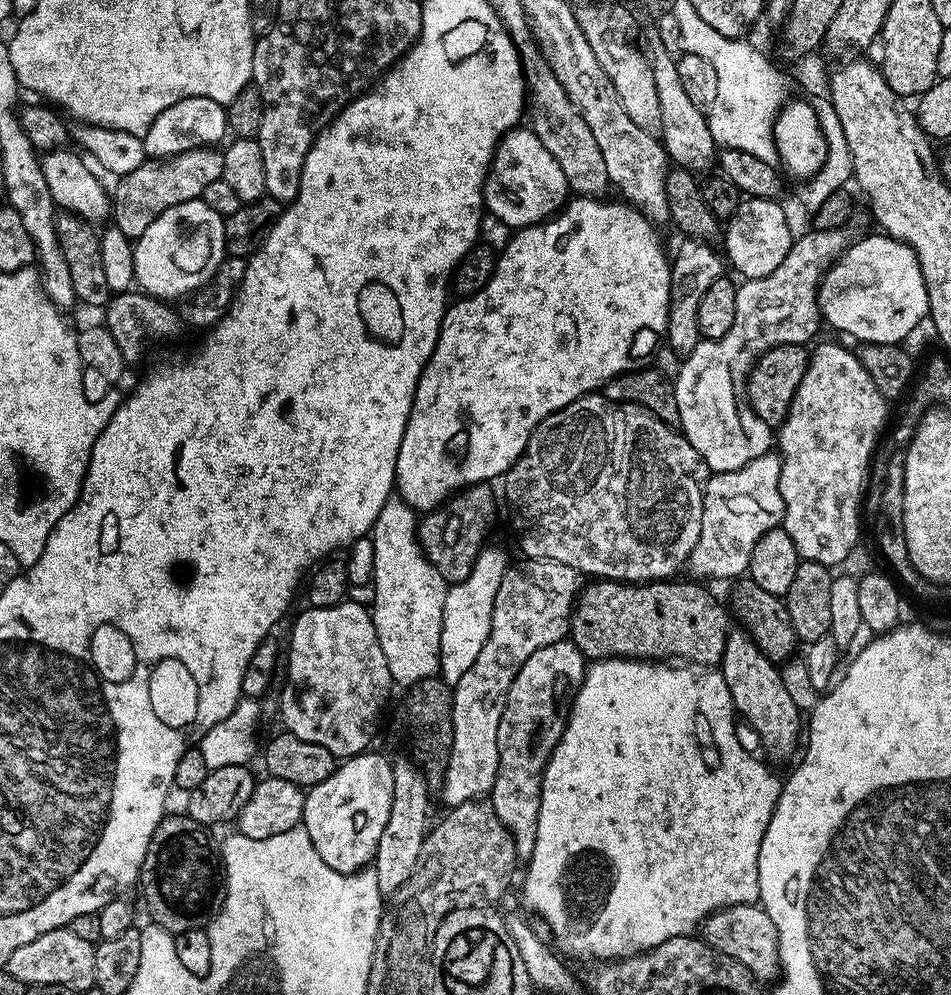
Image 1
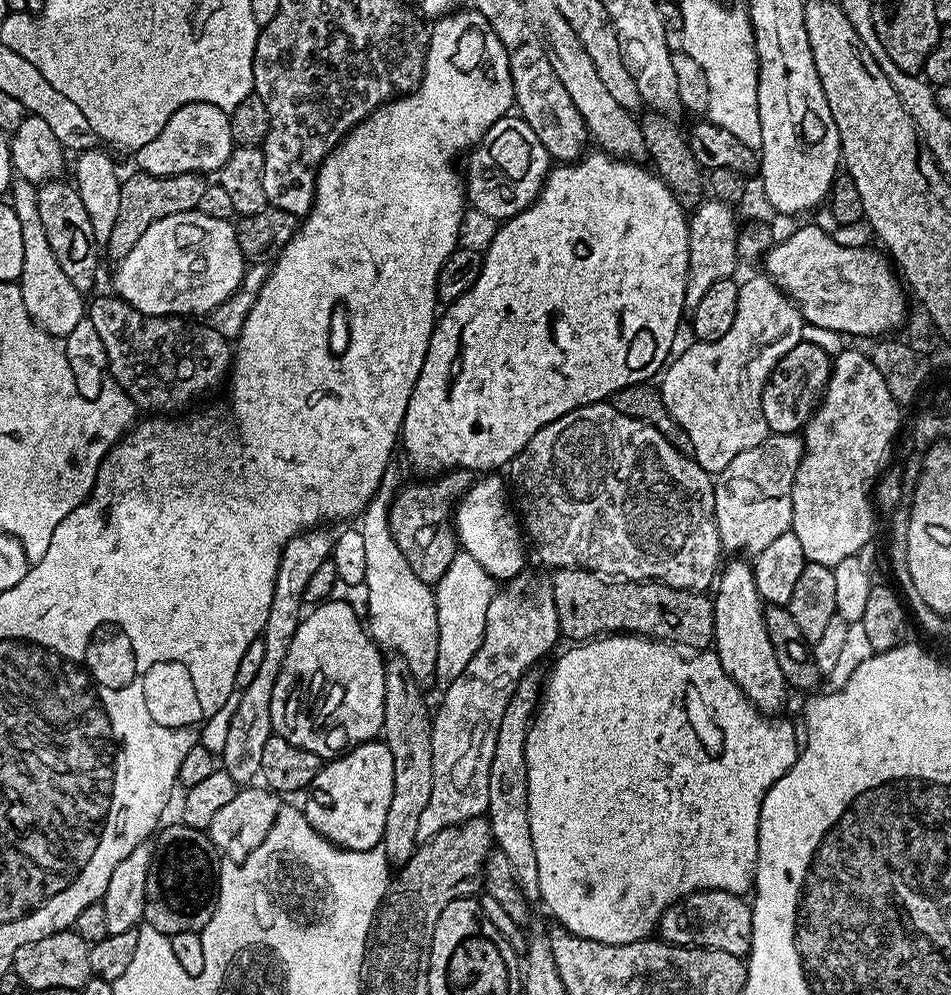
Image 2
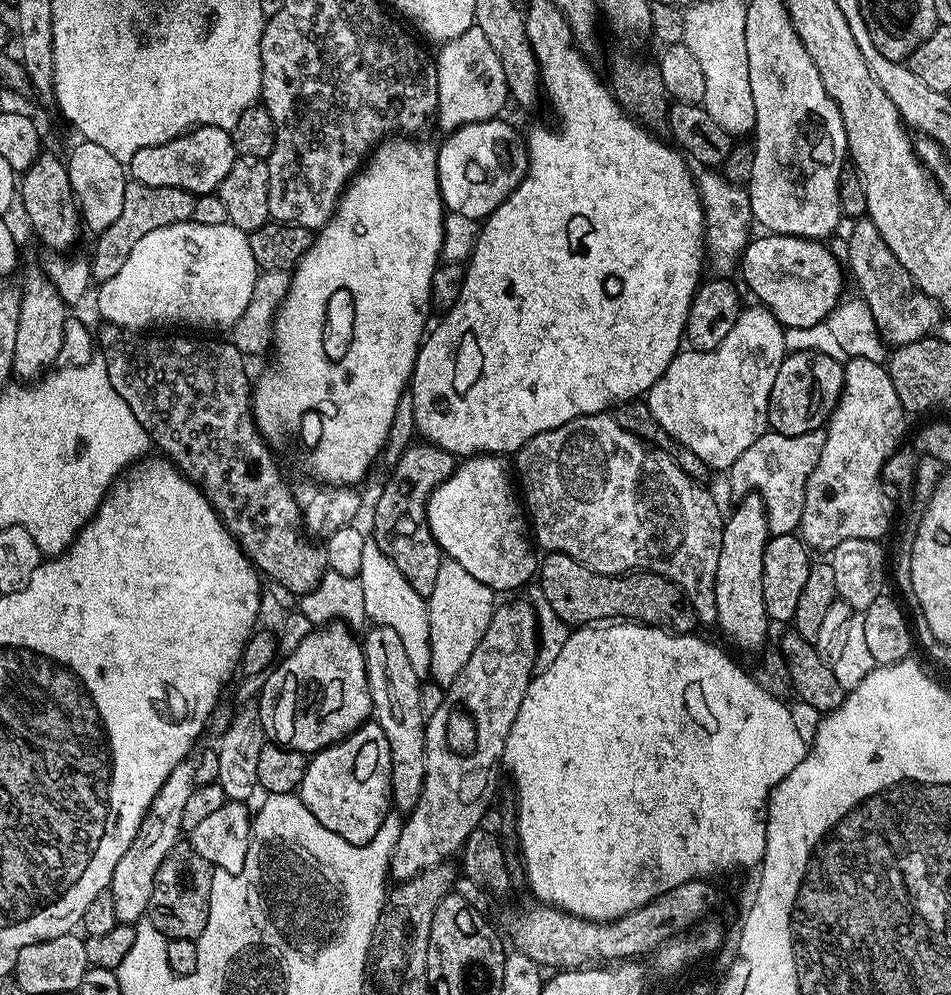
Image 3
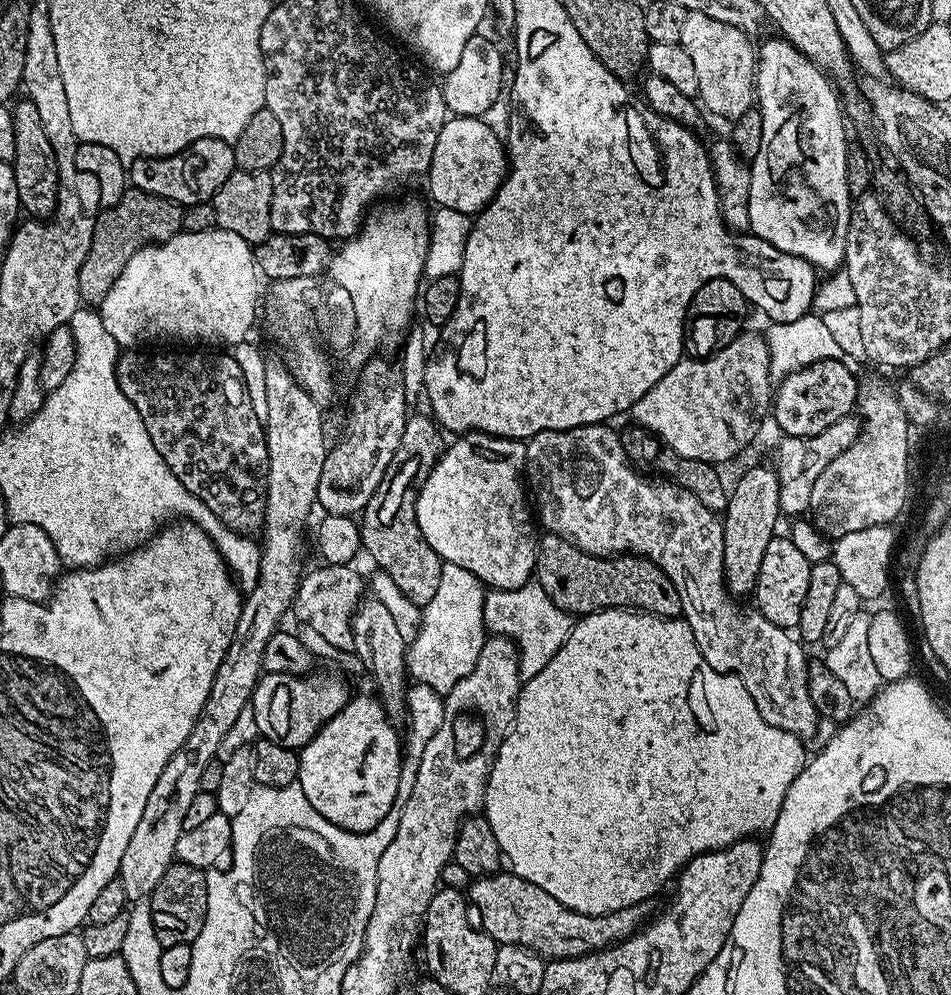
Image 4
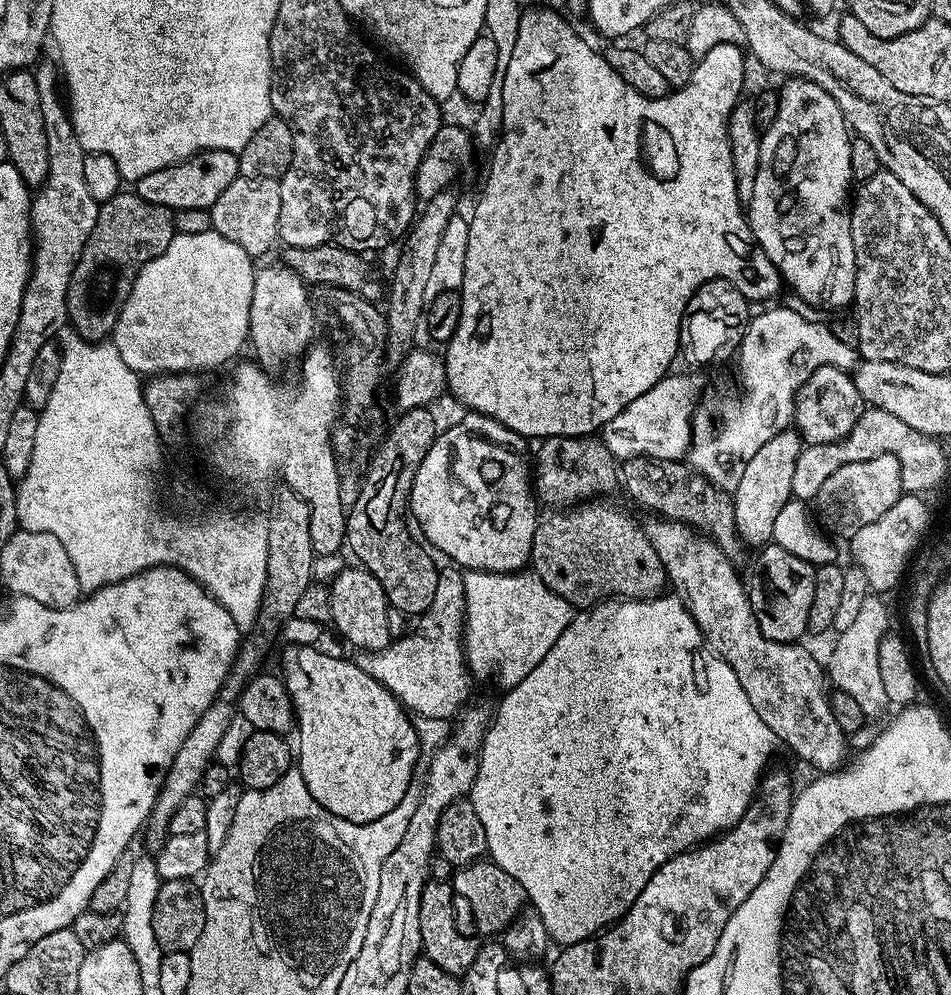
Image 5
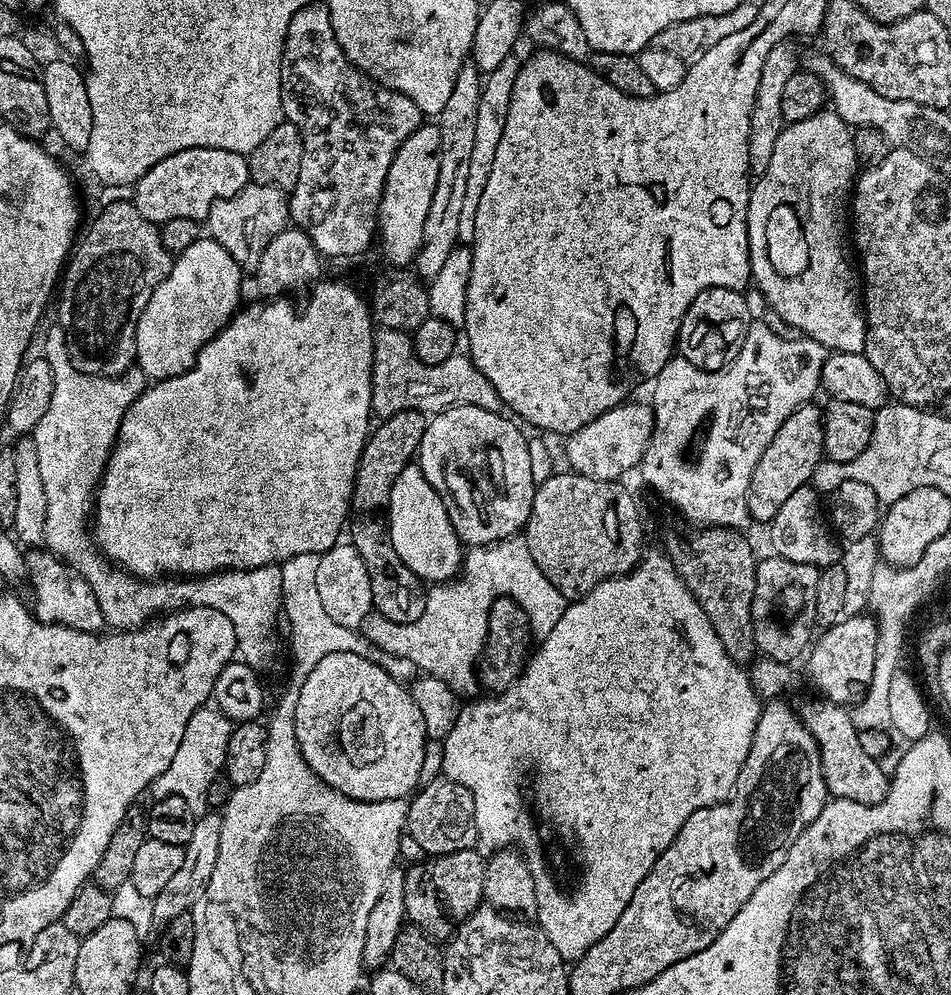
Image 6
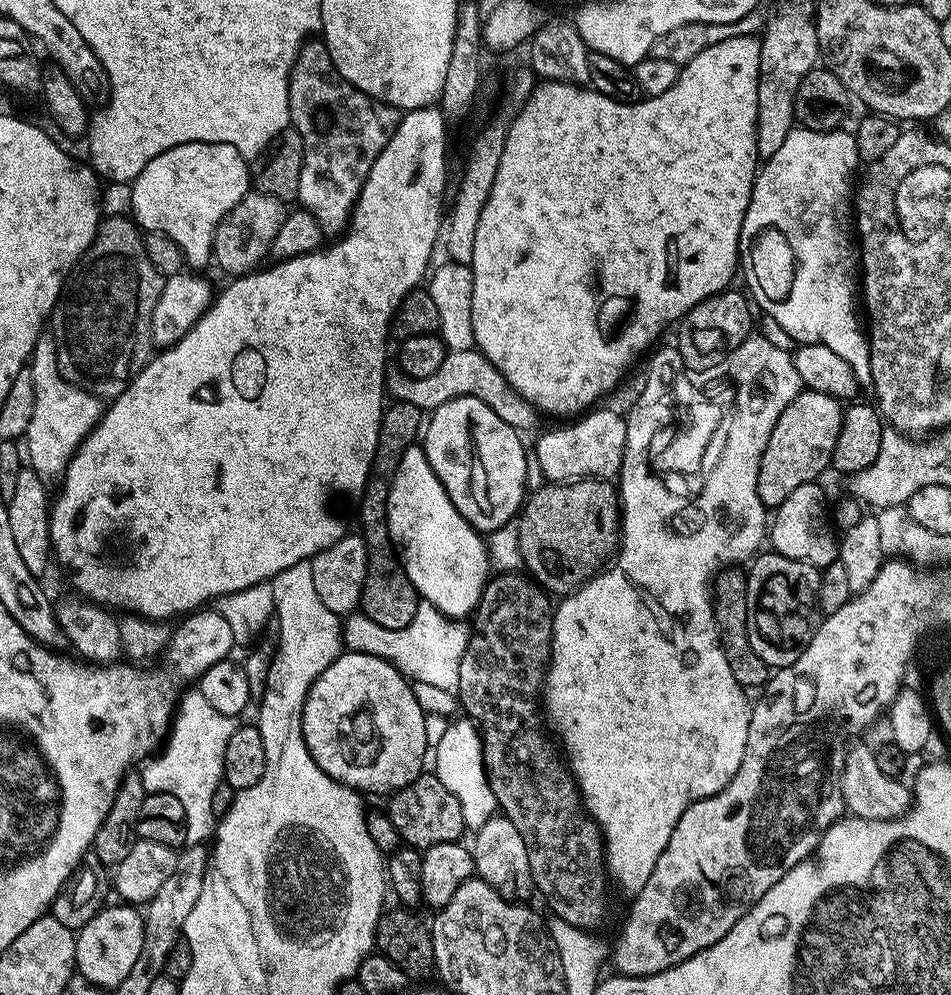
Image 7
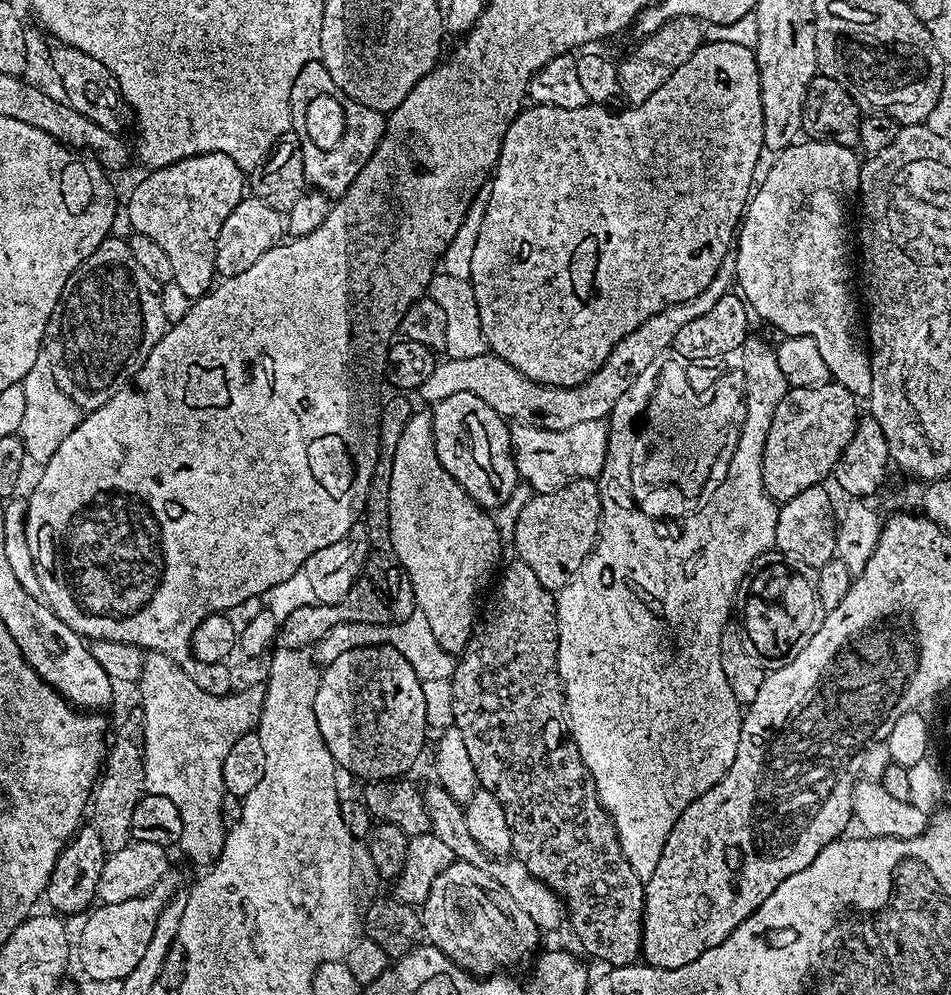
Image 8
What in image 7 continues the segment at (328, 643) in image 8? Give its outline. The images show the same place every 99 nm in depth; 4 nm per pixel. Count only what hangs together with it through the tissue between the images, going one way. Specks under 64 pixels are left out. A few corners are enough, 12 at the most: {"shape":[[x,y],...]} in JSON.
{"shape":[[420,602],[410,626],[342,620],[347,651],[456,694],[469,625]]}

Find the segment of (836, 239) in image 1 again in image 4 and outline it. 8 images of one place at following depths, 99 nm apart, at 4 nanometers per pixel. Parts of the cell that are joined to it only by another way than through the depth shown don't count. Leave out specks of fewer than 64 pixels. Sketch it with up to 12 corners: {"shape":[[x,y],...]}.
{"shape":[[768,342],[681,358],[630,409],[687,460],[723,466],[774,400]]}

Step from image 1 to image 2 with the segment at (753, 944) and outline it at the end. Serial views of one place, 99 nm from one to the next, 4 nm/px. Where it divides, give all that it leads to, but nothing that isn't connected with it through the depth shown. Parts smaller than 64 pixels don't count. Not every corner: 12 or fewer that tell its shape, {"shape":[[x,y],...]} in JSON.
{"shape":[[692,892],[660,915],[658,936],[687,948],[752,949],[752,905]]}

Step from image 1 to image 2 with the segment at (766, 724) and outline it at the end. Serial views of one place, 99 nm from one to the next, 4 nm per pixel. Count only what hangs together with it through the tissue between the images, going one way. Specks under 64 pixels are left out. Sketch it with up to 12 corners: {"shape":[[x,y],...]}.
{"shape":[[752,564],[723,565],[711,597],[722,670],[759,712],[790,687]]}

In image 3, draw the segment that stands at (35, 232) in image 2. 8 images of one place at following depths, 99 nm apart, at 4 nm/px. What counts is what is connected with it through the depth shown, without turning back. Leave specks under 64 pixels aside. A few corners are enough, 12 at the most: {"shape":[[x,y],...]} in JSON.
{"shape":[[40,269],[21,289],[13,375],[56,361],[68,306]]}

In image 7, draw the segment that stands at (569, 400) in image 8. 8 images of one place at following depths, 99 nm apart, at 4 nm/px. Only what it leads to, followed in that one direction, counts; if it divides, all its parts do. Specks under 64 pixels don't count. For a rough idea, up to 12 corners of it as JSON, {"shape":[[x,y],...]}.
{"shape":[[475,347],[449,352],[426,378],[386,372],[393,401],[422,410],[454,398],[486,402],[517,430],[532,403]]}

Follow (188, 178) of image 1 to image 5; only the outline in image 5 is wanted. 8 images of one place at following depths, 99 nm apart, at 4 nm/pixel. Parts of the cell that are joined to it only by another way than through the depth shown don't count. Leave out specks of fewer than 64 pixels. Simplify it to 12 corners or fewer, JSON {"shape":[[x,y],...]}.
{"shape":[[120,190],[66,294],[79,339],[111,337],[141,266],[173,235],[173,209]]}

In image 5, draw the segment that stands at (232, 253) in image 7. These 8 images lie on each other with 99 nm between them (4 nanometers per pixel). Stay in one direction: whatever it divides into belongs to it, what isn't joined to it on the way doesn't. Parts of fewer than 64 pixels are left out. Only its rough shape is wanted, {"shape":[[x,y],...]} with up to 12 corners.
{"shape":[[237,175],[212,231],[259,258],[277,247],[279,180]]}

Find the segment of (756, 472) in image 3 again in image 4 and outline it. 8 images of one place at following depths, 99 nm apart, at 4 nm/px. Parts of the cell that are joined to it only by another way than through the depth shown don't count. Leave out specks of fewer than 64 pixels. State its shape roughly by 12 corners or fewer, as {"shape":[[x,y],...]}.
{"shape":[[855,415],[776,448],[780,511],[810,509],[818,474],[860,437]]}

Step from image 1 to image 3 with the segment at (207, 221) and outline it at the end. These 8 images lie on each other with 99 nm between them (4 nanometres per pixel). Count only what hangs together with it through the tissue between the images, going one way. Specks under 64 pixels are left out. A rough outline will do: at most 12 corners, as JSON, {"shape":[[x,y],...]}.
{"shape":[[150,230],[97,287],[101,321],[228,330],[257,275],[248,233]]}

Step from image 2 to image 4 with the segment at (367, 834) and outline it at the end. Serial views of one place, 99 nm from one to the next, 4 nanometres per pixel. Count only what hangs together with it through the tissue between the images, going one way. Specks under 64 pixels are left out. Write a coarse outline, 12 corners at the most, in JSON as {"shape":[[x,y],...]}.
{"shape":[[353,695],[305,748],[298,786],[334,826],[397,807],[402,736]]}

